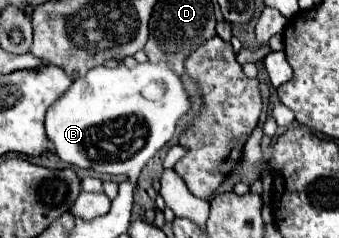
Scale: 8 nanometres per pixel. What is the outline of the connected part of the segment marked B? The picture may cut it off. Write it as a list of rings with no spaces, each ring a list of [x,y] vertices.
[[[150,61],[136,65],[132,69],[118,65],[114,69],[108,67],[94,67],[88,71],[84,79],[76,79],[66,93],[62,93],[56,103],[46,113],[44,129],[48,141],[52,143],[52,151],[64,163],[70,163],[80,169],[92,169],[102,175],[126,175],[128,179],[136,181],[142,167],[154,157],[172,137],[176,131],[176,123],[182,115],[190,113],[190,99],[184,93],[184,87],[176,73],[170,69],[168,63],[152,65]]]

